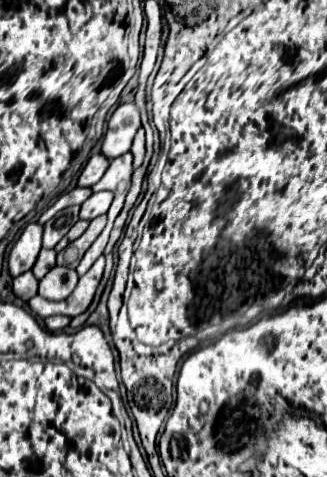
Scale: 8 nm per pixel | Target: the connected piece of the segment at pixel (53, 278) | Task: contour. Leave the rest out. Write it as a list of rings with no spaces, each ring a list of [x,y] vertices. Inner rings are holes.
[[[52,267],[50,273],[40,281],[38,295],[50,301],[62,301],[66,299],[78,283],[78,273],[70,267]]]

